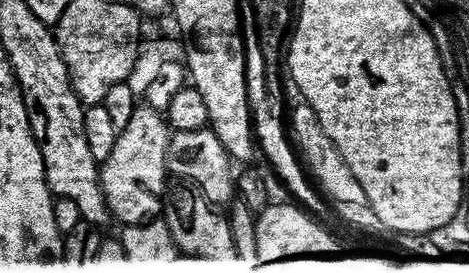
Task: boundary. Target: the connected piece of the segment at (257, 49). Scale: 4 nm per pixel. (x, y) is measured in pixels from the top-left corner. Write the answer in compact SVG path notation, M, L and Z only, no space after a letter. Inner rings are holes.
M248 16L248 17L245 17L245 18L243 19L243 22L242 22L242 37L243 37L243 40L244 40L244 75L246 76L246 84L248 85L248 104L249 104L249 106L252 107L252 117L253 117L253 119L254 119L254 133L255 133L255 135L256 135L256 137L257 137L257 139L258 139L258 146L259 146L259 149L262 151L262 154L263 154L263 150L264 150L265 156L268 157L270 161L272 161L272 166L273 166L273 168L276 169L277 172L280 173L282 177L284 177L284 182L285 182L285 184L288 185L289 188L292 189L293 192L296 193L297 196L301 198L301 200L299 199L299 201L300 201L301 203L303 203L303 205L304 205L305 207L312 206L312 205L314 205L315 202L316 202L316 194L317 194L317 191L316 191L315 189L313 189L314 191L312 191L311 188L308 187L309 179L306 177L305 171L302 169L301 163L298 161L297 155L294 153L294 150L293 150L293 154L294 154L294 155L292 155L292 150L291 150L290 147L288 147L288 138L289 138L289 135L286 133L286 126L285 126L285 123L284 123L284 126L283 126L283 124L280 123L280 118L279 118L279 116L276 115L276 114L272 114L272 106L271 106L270 103L268 103L268 85L270 85L270 79L269 79L269 77L268 77L268 73L266 72L266 64L264 63L264 57L262 56L262 48L260 47L260 37L258 37L257 34L256 34L256 19L255 19L255 17Z

